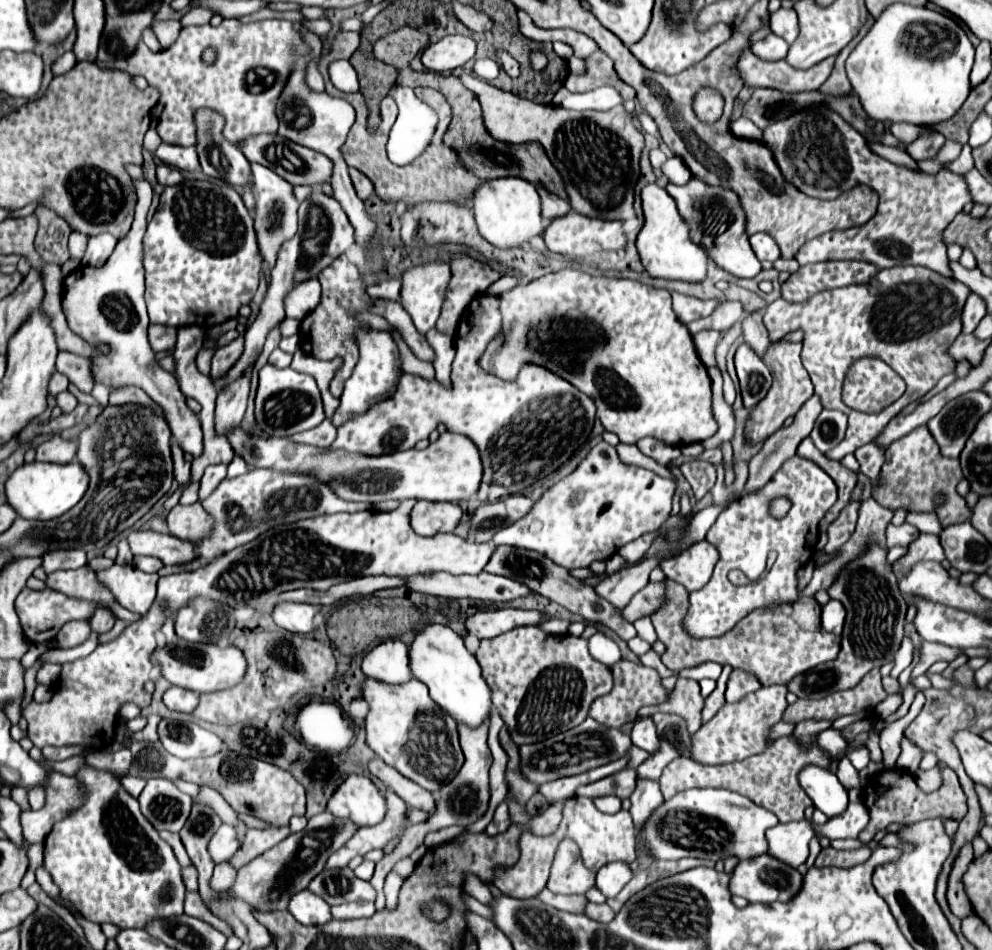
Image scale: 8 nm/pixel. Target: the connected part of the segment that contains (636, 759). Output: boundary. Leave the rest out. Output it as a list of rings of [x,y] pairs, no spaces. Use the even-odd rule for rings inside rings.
[[[632,746],[632,748],[628,750],[628,764],[626,764],[626,768],[634,768],[634,770],[636,770],[648,756],[650,756],[648,752],[644,752],[644,750]]]

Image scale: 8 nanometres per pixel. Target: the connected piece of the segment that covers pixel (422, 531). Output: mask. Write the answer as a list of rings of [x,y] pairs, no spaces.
[[[418,500],[412,510],[412,528],[420,536],[454,532],[462,518],[462,508],[454,502]]]

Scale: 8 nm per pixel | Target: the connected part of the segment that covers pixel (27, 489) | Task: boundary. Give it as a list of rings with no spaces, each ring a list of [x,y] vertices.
[[[30,462],[16,468],[6,480],[6,500],[16,510],[16,514],[26,520],[52,520],[66,514],[72,506],[76,506],[84,496],[86,488],[88,474],[78,462],[70,464]]]

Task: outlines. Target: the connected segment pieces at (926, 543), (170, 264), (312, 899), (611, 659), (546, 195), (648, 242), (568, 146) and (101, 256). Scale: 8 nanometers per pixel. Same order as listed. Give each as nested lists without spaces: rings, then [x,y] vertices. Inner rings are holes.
[[[920,534],[920,538],[910,544],[908,554],[894,564],[894,574],[900,576],[900,574],[908,572],[908,568],[914,562],[918,562],[918,560],[936,560],[936,562],[942,562],[944,558],[946,556],[944,556],[944,550],[940,546],[938,536],[936,534]]]
[[[186,180],[174,188],[166,188],[160,196],[154,218],[144,234],[144,278],[146,306],[152,324],[164,326],[202,326],[212,328],[238,316],[244,304],[250,304],[262,270],[262,256],[256,244],[256,232],[240,194],[226,182]]]
[[[308,888],[302,890],[300,894],[294,894],[288,902],[290,914],[300,920],[306,926],[320,926],[324,922],[330,922],[330,906],[316,894],[312,894]]]
[[[600,632],[588,638],[588,652],[594,660],[606,664],[608,668],[612,668],[620,660],[620,650],[618,650],[616,642]]]
[[[538,186],[538,194],[540,194],[540,200],[542,200],[542,218],[546,222],[550,222],[552,218],[558,218],[558,216],[564,216],[564,214],[570,212],[568,202],[558,198],[556,194],[544,190],[544,186]]]
[[[646,184],[642,188],[640,198],[642,198],[644,226],[636,238],[636,248],[646,272],[654,278],[702,282],[706,278],[708,256],[700,246],[692,244],[692,240],[688,238],[688,226],[680,218],[674,198],[658,184]]]
[[[460,76],[464,86],[472,90],[484,112],[488,132],[508,144],[540,142],[550,162],[560,172],[572,210],[600,220],[634,218],[634,184],[640,174],[640,152],[644,148],[642,132],[632,124],[632,116],[616,106],[606,112],[576,112],[560,106],[542,106],[500,90],[476,76]]]
[[[100,234],[100,236],[88,238],[88,248],[82,258],[82,264],[84,266],[102,266],[110,258],[116,242],[118,240],[112,234]]]

